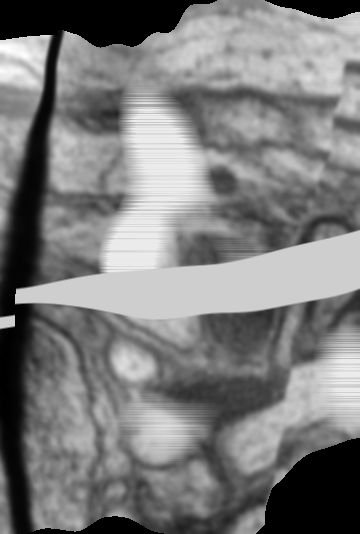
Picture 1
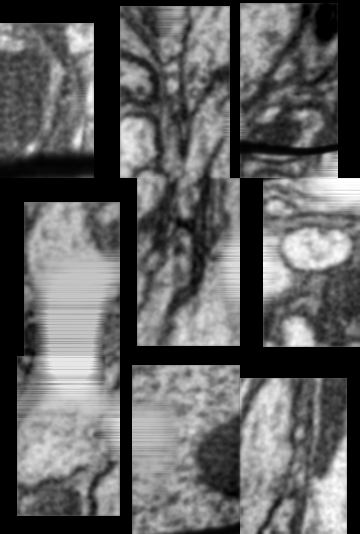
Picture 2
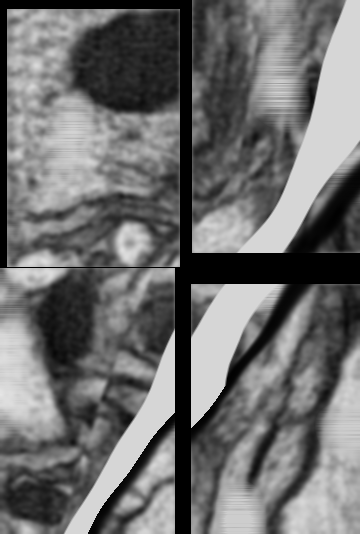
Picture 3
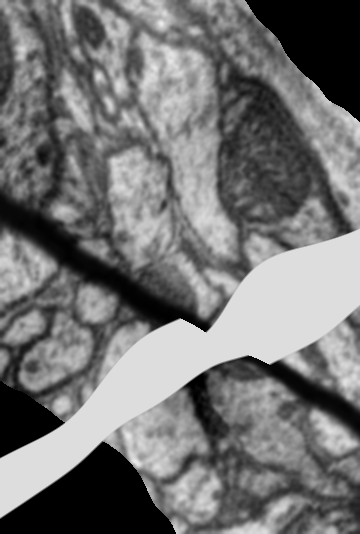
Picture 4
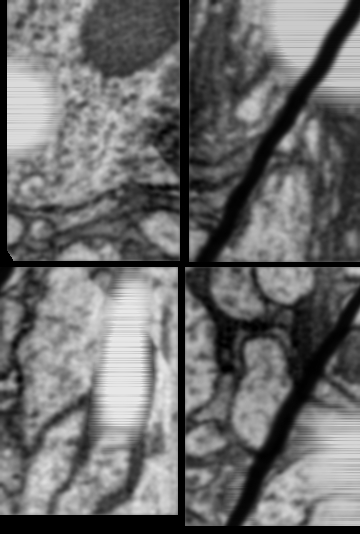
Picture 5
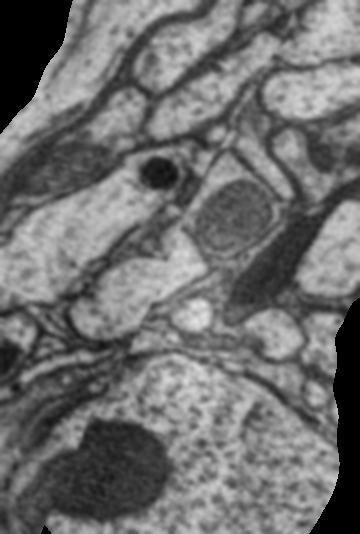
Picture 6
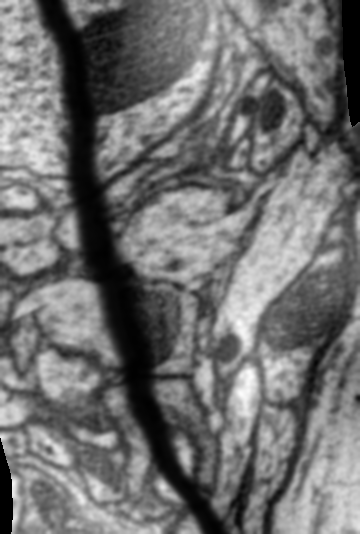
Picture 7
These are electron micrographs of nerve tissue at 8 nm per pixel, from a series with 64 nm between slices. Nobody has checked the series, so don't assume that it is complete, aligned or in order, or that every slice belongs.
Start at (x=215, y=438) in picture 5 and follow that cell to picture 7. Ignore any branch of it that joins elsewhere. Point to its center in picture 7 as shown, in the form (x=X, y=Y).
(x=66, y=380)

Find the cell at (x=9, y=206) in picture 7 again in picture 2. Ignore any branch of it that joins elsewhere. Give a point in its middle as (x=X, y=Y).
(x=277, y=208)

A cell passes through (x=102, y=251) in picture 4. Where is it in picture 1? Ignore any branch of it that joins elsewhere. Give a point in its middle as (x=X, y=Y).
(x=133, y=362)

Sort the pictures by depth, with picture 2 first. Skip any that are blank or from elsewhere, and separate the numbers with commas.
2, 5, 3, 1, 6, 7, 4

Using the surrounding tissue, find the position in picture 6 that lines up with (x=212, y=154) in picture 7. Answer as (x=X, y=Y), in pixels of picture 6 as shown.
(x=60, y=365)

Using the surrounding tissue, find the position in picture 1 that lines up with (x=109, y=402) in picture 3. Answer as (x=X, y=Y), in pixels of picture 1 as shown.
(x=339, y=320)

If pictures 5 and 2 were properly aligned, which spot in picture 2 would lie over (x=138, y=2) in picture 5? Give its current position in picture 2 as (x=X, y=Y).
(x=1, y=84)

